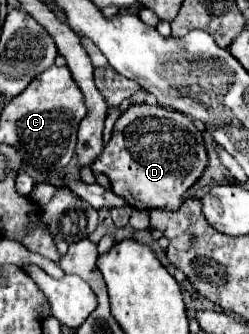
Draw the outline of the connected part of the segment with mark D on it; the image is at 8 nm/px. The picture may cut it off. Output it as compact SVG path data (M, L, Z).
M140 103L140 105L130 105L128 111L118 117L116 123L118 123L118 139L116 139L116 129L114 129L114 137L110 139L110 143L102 149L102 153L94 161L94 173L96 175L106 173L110 179L112 191L116 195L124 197L128 201L128 205L134 209L146 209L146 211L178 209L184 201L186 191L202 177L202 173L208 165L204 137L196 129L194 121L188 115L178 113L174 109Z

